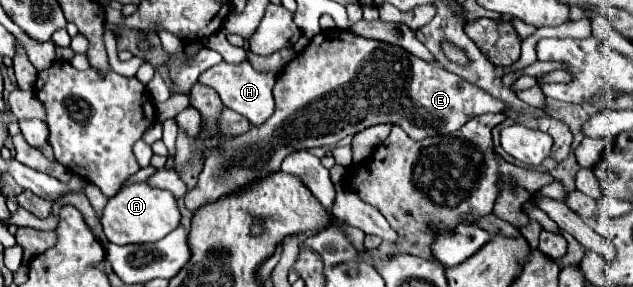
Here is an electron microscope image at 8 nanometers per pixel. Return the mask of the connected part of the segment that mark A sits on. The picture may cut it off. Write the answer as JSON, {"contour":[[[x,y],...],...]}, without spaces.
{"contour":[[[137,182],[125,186],[107,202],[101,224],[107,240],[113,244],[145,244],[157,242],[175,230],[181,224],[181,212],[171,192],[151,188],[147,182]]]}

